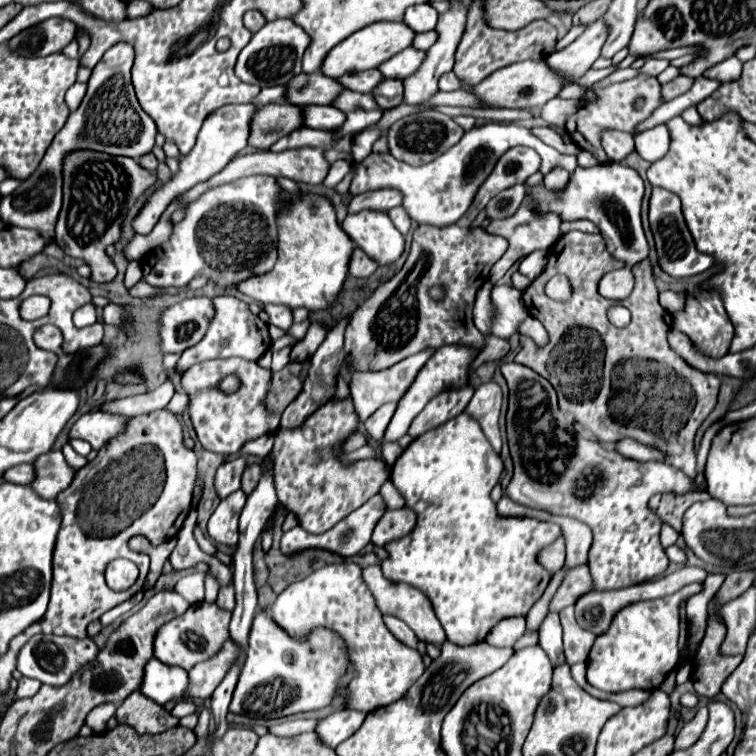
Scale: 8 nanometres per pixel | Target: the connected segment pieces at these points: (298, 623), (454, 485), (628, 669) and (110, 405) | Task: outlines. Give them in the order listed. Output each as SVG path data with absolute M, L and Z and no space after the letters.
M350 559L326 565L308 575L304 581L292 583L278 595L270 607L270 615L294 637L304 637L310 629L322 625L344 637L350 647L350 661L356 669L356 677L348 685L348 709L370 713L378 707L386 707L402 699L424 673L422 655L392 637L370 589L362 579L362 567Z
M460 413L440 427L416 437L396 459L390 473L390 479L404 497L406 507L412 509L418 519L416 527L406 537L386 543L388 557L382 561L382 571L390 581L408 583L422 591L430 599L448 641L456 645L484 641L496 621L526 615L552 577L536 557L544 547L558 539L560 527L556 527L556 523L542 523L530 517L500 517L490 499L490 491L500 481L502 471L504 463L490 447L480 425L470 415Z
M694 583L682 591L660 597L654 601L640 601L620 609L610 629L596 637L596 643L588 655L586 679L600 691L626 691L626 689L648 689L654 691L676 666L679 657L678 641L680 617L678 603L694 595Z
M167 380L153 391L146 391L140 395L132 395L132 397L124 397L118 401L106 401L102 405L102 409L110 411L110 413L122 413L128 417L136 417L142 413L152 413L152 411L164 409L170 402L175 392L175 388L171 381Z

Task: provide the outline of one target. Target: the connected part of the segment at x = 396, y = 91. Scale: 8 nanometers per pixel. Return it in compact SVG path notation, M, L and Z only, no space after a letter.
M384 79L384 83L380 83L372 95L376 95L376 103L380 103L382 109L392 109L402 103L404 85L400 79Z

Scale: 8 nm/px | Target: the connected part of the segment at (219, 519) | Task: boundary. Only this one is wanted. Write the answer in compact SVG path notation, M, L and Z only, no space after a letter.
M236 491L228 499L220 501L207 524L207 533L213 541L230 547L238 545L238 517L244 503L246 497L242 491Z

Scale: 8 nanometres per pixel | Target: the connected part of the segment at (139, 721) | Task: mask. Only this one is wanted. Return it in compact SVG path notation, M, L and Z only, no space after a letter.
M134 691L116 711L116 719L134 727L140 735L142 733L164 733L178 725L178 719L166 711L162 705L156 705L144 693Z

